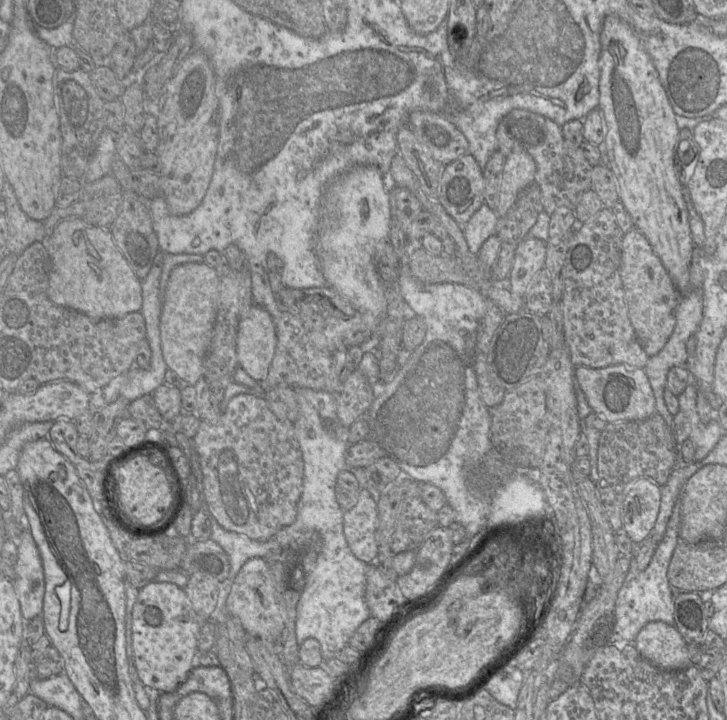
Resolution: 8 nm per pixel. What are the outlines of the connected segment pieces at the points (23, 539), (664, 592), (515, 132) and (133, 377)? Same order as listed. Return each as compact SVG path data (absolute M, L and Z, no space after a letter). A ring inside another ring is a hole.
M28 529L23 530L16 544L18 559L14 565L16 578L12 582L22 617L25 621L29 621L43 613L45 594L43 564L37 544Z
M681 495L676 501L667 524L663 539L658 543L656 551L648 567L634 577L628 577L619 591L615 604L615 627L611 644L624 648L634 641L641 629L649 622L662 621L674 625L674 599L676 592L672 589L668 577L668 567L674 549L678 543L681 523Z
M514 109L505 115L496 130L497 150L505 157L514 152L527 152L535 161L534 182L541 191L543 211L548 215L560 207L575 210L581 195L591 189L592 166L580 146L563 137L562 128L552 120L524 109Z
M147 339L151 349L151 363L148 369L133 366L128 371L113 378L107 385L90 394L90 410L97 411L114 402L118 397L124 397L132 402L144 395L152 394L164 383L168 369L162 354L161 340Z

